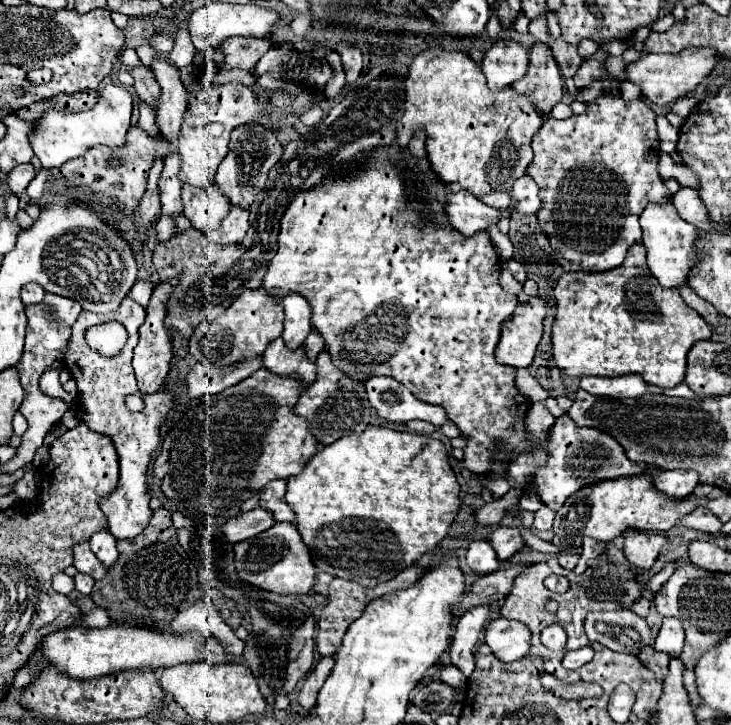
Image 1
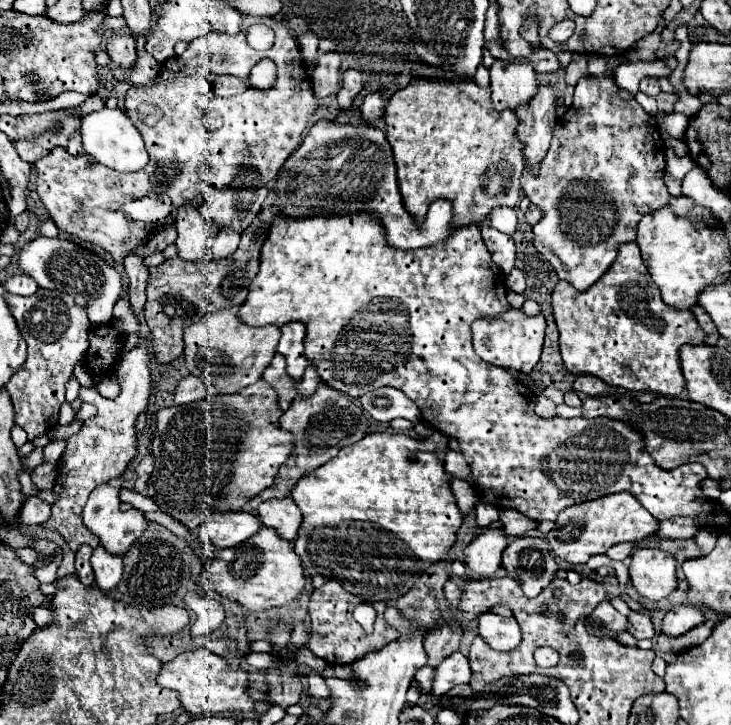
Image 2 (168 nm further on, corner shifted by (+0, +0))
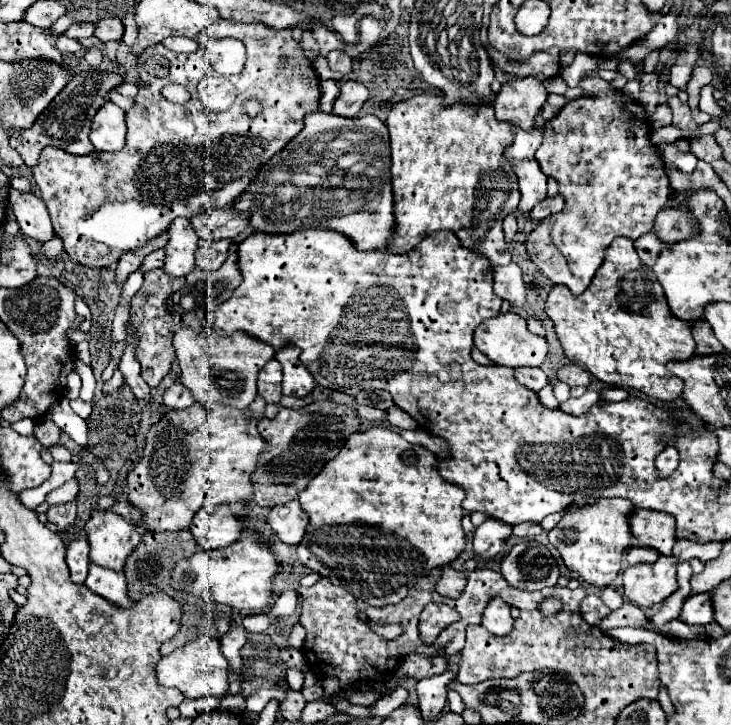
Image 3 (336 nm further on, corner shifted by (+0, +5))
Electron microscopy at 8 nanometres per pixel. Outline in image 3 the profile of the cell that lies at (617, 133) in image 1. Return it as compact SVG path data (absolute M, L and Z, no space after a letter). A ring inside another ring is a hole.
M623 92L595 94L567 102L563 110L545 124L543 134L545 136L535 152L535 158L543 174L559 182L559 194L565 198L565 210L557 216L541 220L529 234L525 248L529 260L543 276L547 276L553 284L565 284L573 294L581 294L591 284L605 258L605 250L617 236L637 240L645 232L651 232L657 210L665 206L671 186L659 148L649 140L645 106L633 102Z

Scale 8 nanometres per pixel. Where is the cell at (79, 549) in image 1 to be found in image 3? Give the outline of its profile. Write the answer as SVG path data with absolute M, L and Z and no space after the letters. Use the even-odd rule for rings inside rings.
M81 536L67 546L65 562L67 562L67 568L71 572L71 582L83 584L85 576L87 576L87 566L89 566L89 542L87 542L87 538Z

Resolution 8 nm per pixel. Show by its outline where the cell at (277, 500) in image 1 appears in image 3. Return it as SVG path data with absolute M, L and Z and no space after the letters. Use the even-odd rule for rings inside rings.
M291 500L283 506L275 506L267 516L269 526L277 534L277 538L285 544L299 544L305 534L305 526L309 522L307 514L301 510L299 500Z

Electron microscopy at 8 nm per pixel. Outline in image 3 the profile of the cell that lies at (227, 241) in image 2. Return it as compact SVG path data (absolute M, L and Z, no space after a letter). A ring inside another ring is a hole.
M199 240L199 250L197 250L197 260L195 260L195 268L205 270L205 272L215 272L217 268L223 266L223 262L227 260L227 252L229 252L231 242L229 240L219 240L219 242L207 242L207 240Z

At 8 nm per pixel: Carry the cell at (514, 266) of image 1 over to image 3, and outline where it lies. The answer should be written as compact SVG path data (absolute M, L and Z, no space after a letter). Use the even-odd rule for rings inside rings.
M511 262L501 268L493 268L493 292L501 298L511 302L511 306L523 306L525 304L525 282L521 268Z

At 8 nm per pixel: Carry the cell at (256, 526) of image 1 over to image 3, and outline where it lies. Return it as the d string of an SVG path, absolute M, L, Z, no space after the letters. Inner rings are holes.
M203 506L189 530L203 550L217 550L239 540L241 522L229 506Z

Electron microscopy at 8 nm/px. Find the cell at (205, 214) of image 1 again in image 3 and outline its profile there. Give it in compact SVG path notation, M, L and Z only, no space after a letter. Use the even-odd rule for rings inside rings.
M187 218L173 220L167 234L169 242L165 246L163 272L167 272L167 276L173 278L187 276L195 268L195 252L199 236Z

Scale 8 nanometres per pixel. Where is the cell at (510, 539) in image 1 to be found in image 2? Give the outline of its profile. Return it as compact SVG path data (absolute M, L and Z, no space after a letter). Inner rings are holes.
M515 537L503 553L503 567L517 579L527 597L539 595L559 569L545 539Z

